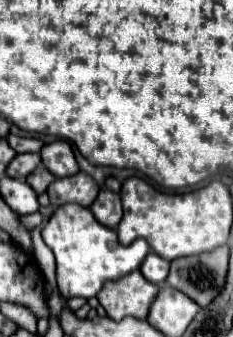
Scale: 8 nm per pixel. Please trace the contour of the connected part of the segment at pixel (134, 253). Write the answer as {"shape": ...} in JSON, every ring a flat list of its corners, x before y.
{"shape":[[75,203,59,207,41,231,43,241,51,247,57,259,57,287,65,299,71,297,95,297,107,281,119,281,131,271,139,269,139,263,149,253,147,241,137,239,129,247,121,247,115,229,103,227,89,209]]}

